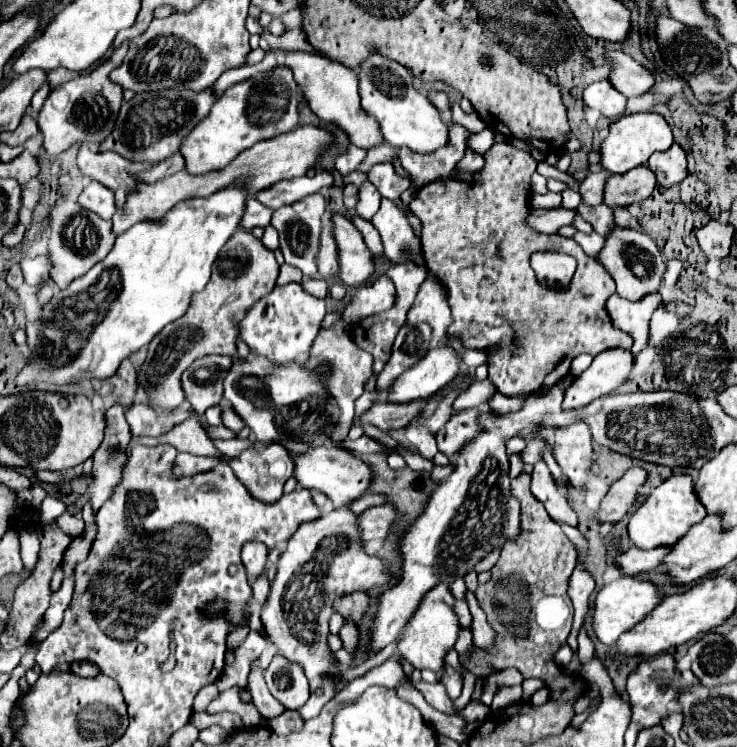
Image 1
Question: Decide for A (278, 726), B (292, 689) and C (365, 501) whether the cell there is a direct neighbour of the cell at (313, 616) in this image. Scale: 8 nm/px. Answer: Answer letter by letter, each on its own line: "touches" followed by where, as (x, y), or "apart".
A: touches (299, 714)
B: touches (304, 675)
C: touches (352, 511)

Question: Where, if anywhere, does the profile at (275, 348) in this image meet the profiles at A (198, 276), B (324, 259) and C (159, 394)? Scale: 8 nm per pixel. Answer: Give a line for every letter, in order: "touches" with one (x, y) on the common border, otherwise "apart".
A: apart
B: apart
C: touches (251, 308)

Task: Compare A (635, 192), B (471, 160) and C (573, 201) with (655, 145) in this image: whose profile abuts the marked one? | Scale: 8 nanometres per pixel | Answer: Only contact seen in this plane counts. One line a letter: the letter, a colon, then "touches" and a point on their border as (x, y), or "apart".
A: touches (627, 171)
B: apart
C: apart

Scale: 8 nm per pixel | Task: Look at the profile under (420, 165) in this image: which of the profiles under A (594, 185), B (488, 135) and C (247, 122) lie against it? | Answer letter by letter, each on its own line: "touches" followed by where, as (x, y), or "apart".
A: apart
B: touches (465, 142)
C: apart

